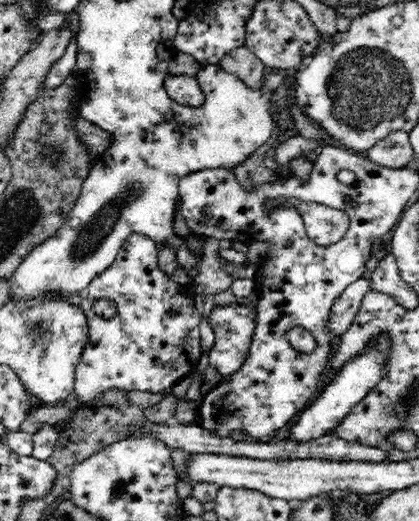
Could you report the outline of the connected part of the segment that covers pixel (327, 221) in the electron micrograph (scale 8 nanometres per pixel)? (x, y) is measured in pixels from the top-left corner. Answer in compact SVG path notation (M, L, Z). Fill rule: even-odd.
M293 200L288 204L282 202L270 202L265 204L267 211L272 211L276 207L284 207L284 205L293 205L295 209L302 215L307 228L309 238L319 244L321 247L328 247L332 243L338 243L346 234L349 228L349 218L344 211L327 207L315 202L306 204L300 200Z

